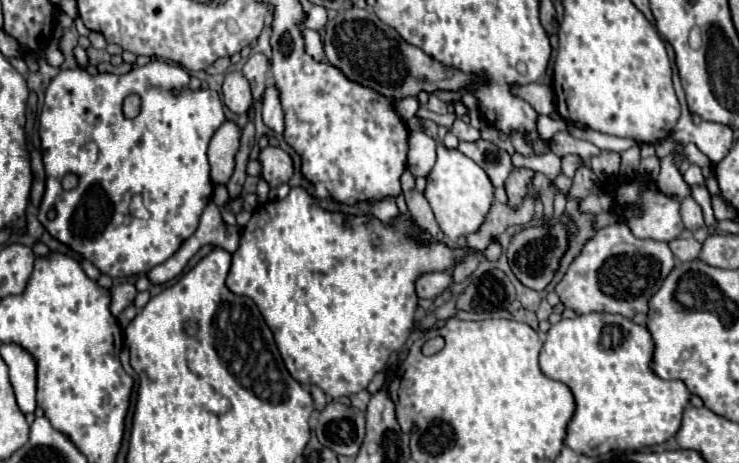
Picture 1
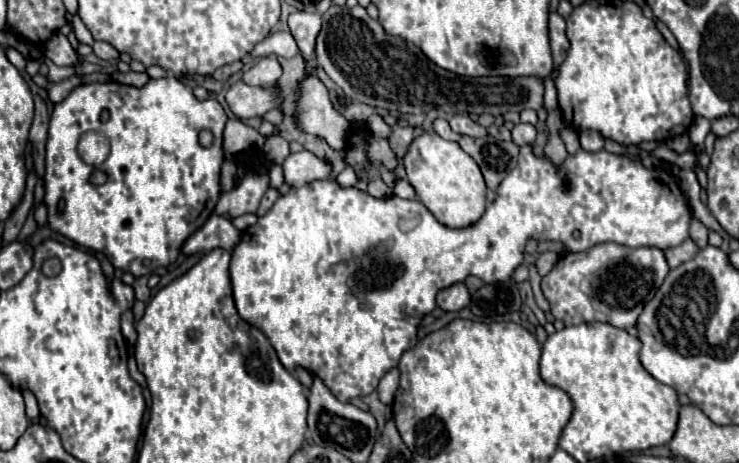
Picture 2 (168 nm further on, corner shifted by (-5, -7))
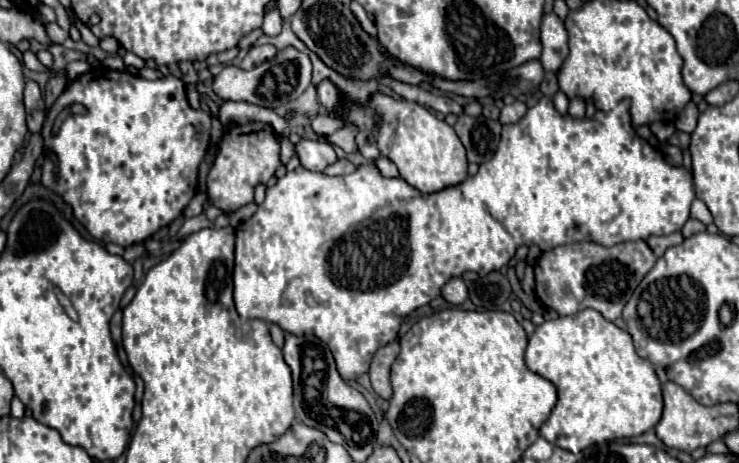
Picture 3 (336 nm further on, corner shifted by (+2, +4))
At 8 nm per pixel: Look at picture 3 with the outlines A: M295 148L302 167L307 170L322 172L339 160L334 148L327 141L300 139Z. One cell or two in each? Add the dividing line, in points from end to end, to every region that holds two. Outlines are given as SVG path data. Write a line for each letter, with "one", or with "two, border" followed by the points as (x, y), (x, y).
A: one

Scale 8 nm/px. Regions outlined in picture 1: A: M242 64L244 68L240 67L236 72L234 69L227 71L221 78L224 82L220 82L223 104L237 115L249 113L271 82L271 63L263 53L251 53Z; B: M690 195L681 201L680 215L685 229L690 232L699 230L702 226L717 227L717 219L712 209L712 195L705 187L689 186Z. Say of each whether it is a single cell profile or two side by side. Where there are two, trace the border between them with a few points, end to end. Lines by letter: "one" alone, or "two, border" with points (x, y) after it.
A: two, border (239, 68), (249, 84), (254, 101)
B: two, border (690, 195), (701, 208), (705, 224)

